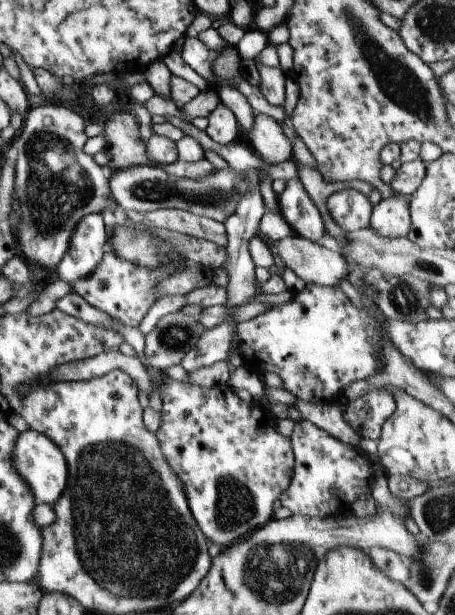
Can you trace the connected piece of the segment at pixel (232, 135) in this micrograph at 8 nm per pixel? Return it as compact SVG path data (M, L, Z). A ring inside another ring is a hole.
M218 103L210 113L206 133L212 141L220 145L230 145L238 137L238 119L235 113L226 107L224 103Z

